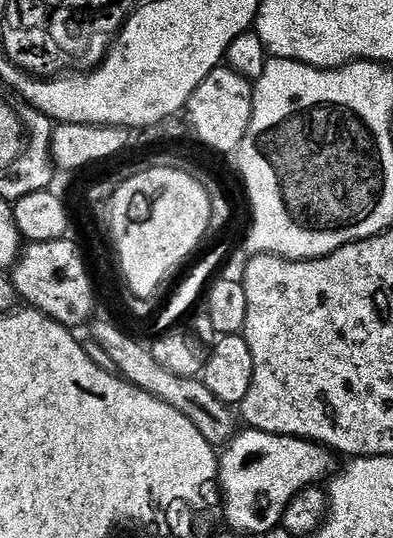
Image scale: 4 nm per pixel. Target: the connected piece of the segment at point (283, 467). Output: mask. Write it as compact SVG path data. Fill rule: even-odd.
M252 427L239 431L225 447L218 461L218 479L224 508L283 508L278 513L285 517L290 505L302 492L323 483L321 480L330 472L329 455L331 453L323 445L312 440L300 440L297 436L277 436L259 432Z

